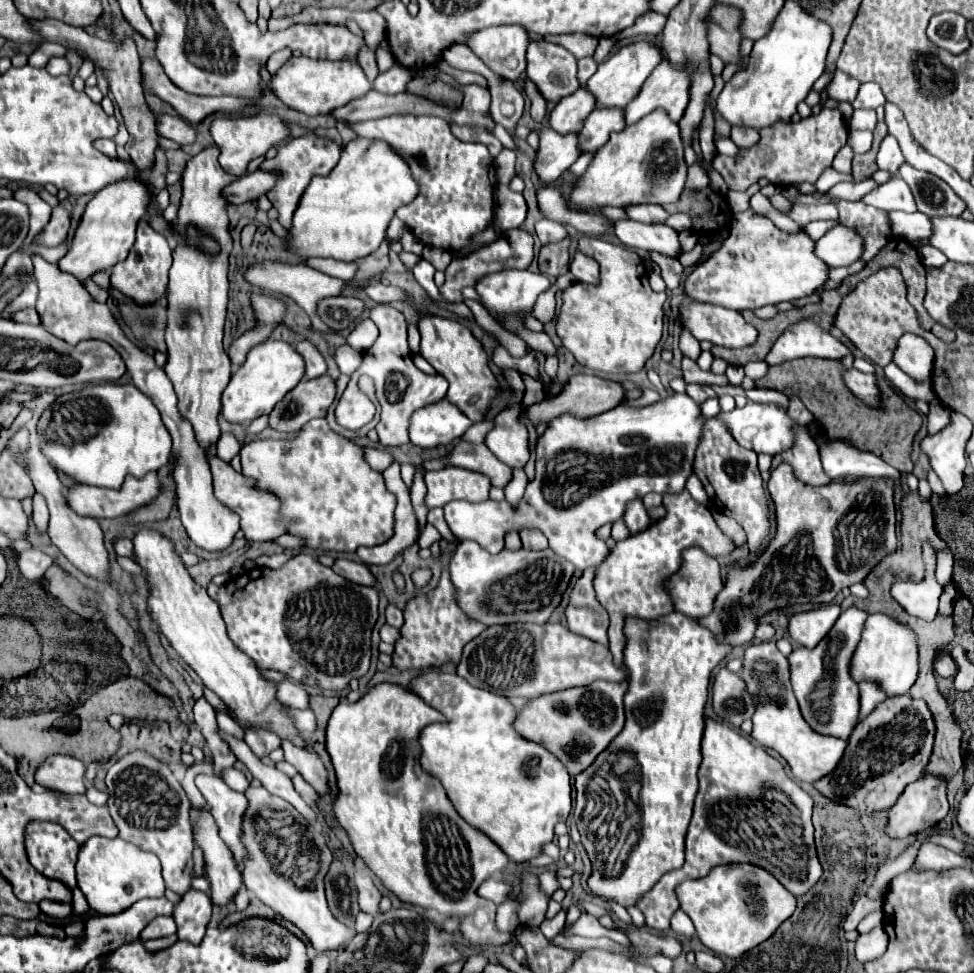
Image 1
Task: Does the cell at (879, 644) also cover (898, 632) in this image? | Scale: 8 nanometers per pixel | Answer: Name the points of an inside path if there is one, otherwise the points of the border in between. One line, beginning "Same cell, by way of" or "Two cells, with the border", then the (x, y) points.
Same cell, by way of (886, 636)

